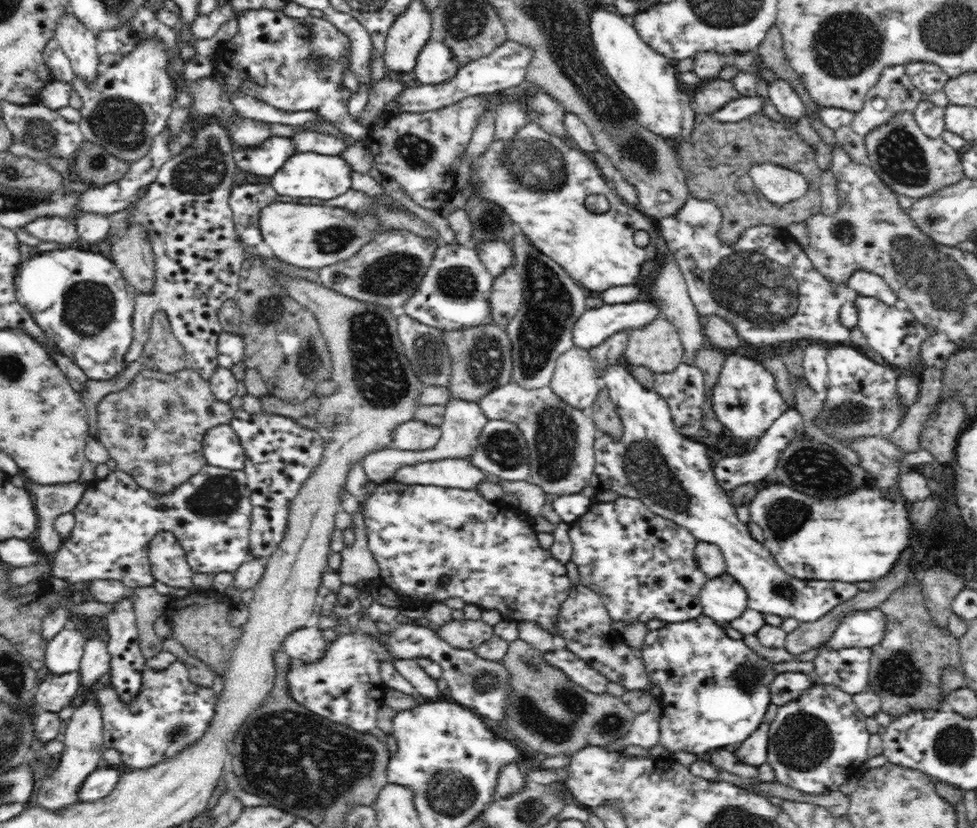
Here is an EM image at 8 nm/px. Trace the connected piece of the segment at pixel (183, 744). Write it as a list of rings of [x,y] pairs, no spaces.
[[[180,660],[165,670],[146,668],[142,672],[140,693],[130,705],[120,700],[112,685],[98,688],[96,696],[104,720],[104,746],[120,751],[122,762],[132,771],[148,770],[167,762],[204,738],[215,715],[214,695],[213,688],[201,688],[189,680],[188,669]]]

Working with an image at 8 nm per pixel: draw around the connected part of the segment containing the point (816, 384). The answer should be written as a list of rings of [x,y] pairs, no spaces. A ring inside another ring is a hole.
[[[820,343],[809,344],[803,350],[803,376],[806,378],[810,388],[815,390],[819,396],[826,393],[829,378],[827,354],[828,349]]]

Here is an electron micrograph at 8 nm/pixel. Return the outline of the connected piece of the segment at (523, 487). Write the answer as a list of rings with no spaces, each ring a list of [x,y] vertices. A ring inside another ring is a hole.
[[[502,480],[497,483],[504,492],[510,492],[518,498],[518,511],[526,514],[529,518],[534,518],[540,514],[542,506],[545,504],[545,492],[540,486],[526,481]]]

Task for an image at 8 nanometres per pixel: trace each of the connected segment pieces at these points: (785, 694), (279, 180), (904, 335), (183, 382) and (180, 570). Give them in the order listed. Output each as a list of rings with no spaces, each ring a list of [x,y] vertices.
[[[784,672],[777,674],[771,685],[770,701],[778,707],[788,704],[801,696],[802,693],[812,689],[817,683],[815,675],[803,674],[802,672]]]
[[[295,152],[284,162],[283,168],[280,168],[270,178],[270,185],[282,197],[294,196],[294,199],[300,198],[302,200],[304,198],[332,200],[353,189],[352,172],[350,164],[340,155],[330,156],[316,154],[316,152]]]
[[[853,295],[852,300],[857,307],[857,324],[866,337],[869,348],[878,352],[893,368],[920,376],[924,367],[920,364],[918,352],[920,344],[928,337],[928,327],[916,322],[908,309],[898,310],[895,306],[887,306],[873,297]]]
[[[142,368],[123,389],[104,396],[97,404],[97,413],[97,438],[115,460],[117,470],[128,473],[140,487],[160,495],[187,482],[207,463],[203,455],[204,433],[218,424],[229,424],[233,417],[230,405],[216,399],[209,381],[188,368],[172,373]]]
[[[171,532],[158,533],[149,546],[151,575],[158,582],[174,588],[192,586],[192,569],[186,560],[186,553]]]

